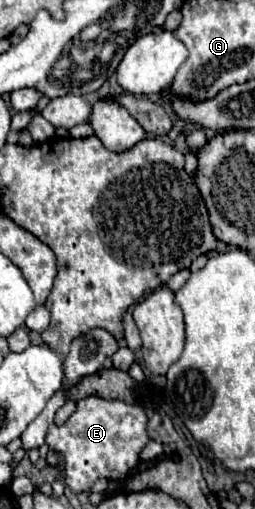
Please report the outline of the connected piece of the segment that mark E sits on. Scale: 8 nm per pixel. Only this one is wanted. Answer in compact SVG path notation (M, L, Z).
M87 396L75 402L75 412L63 426L51 424L45 444L49 450L61 454L63 462L55 466L59 478L75 492L89 492L95 480L121 480L137 464L139 454L149 442L147 416L137 404L125 404L121 400L105 400L99 396Z

